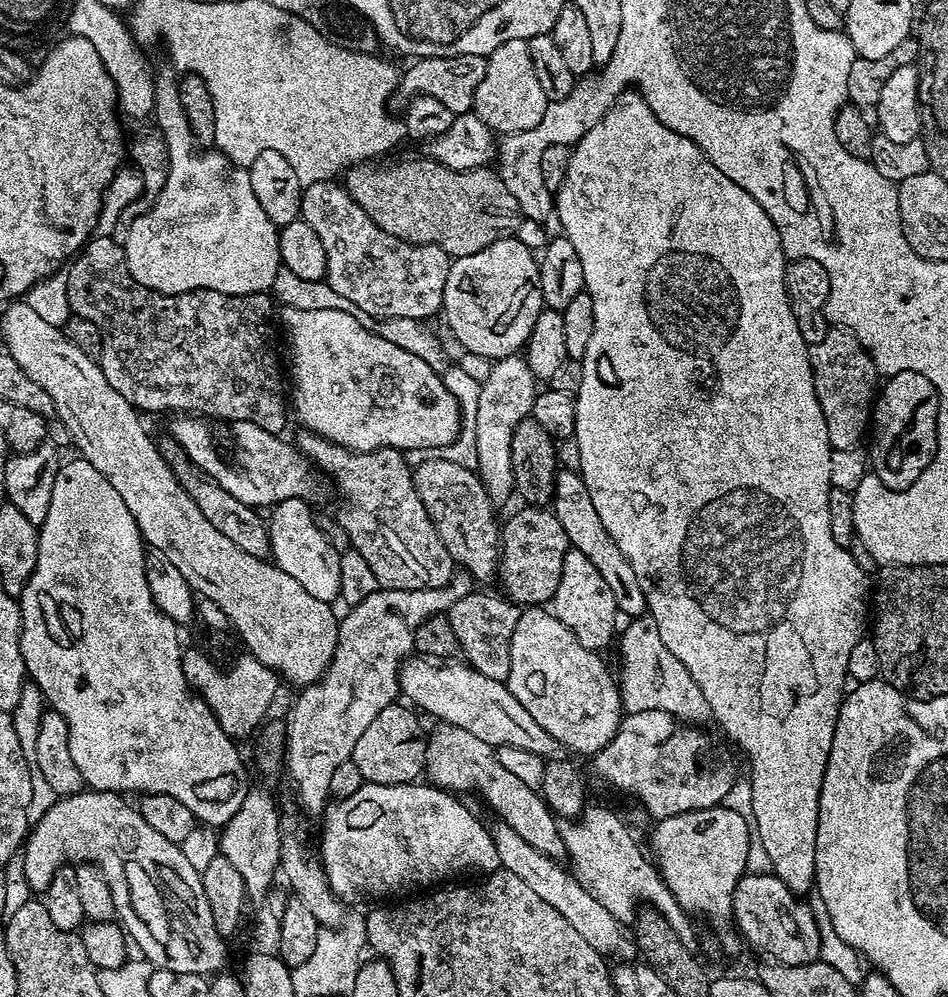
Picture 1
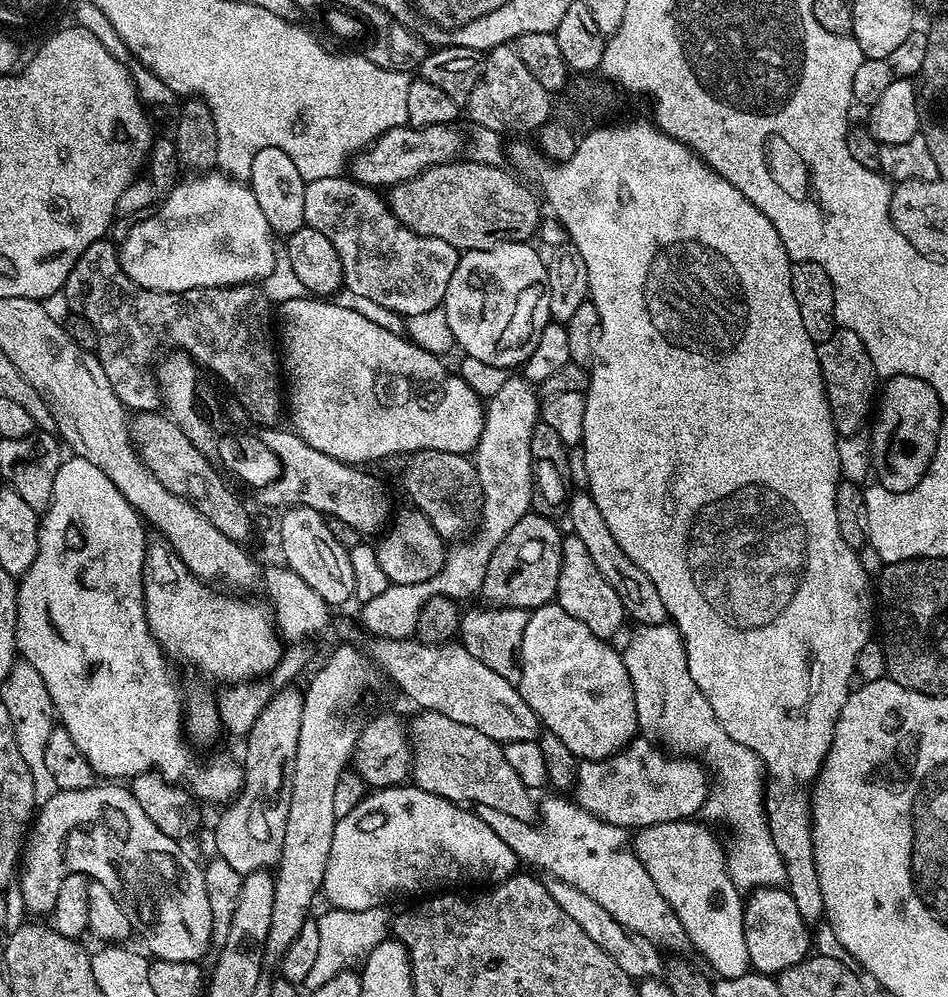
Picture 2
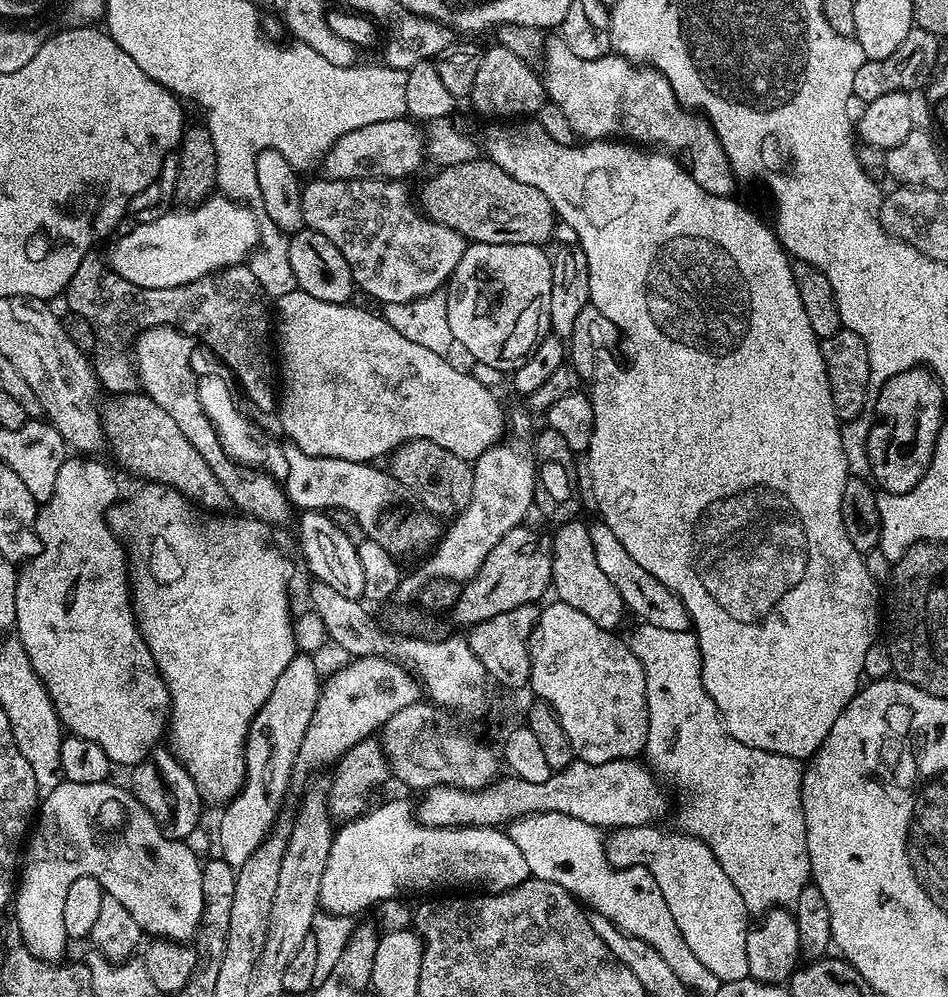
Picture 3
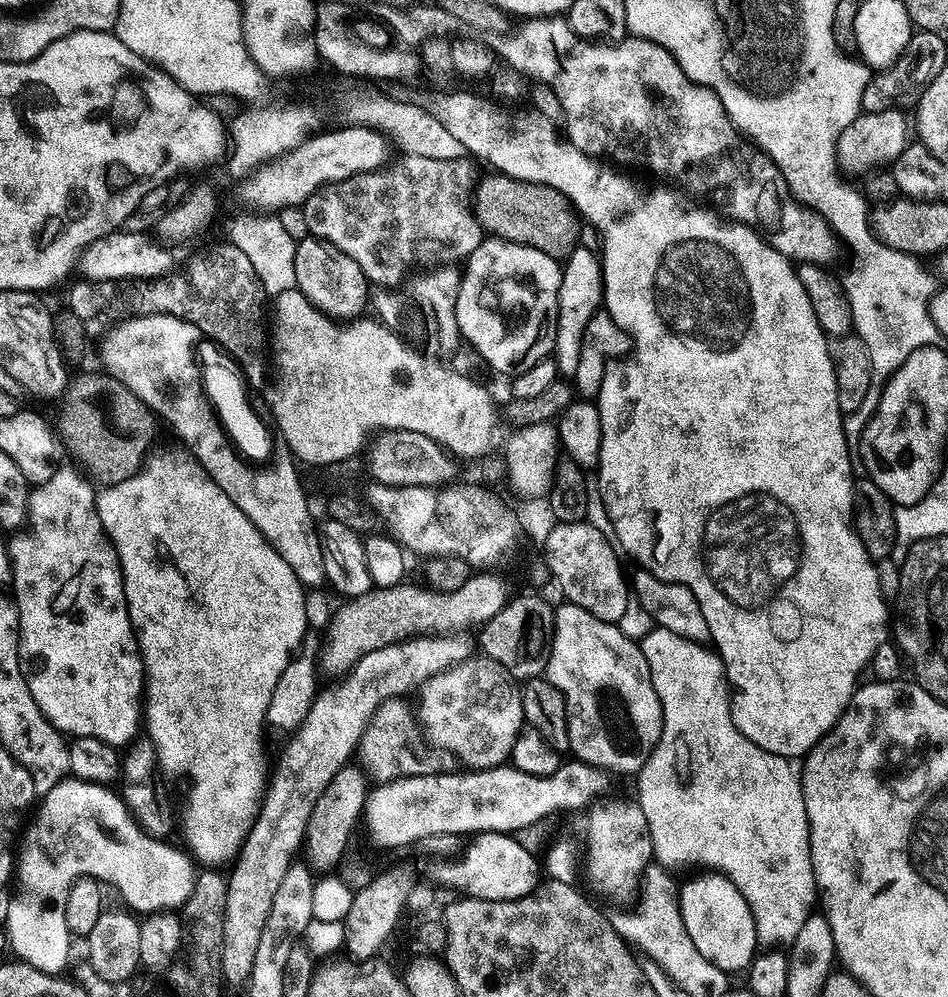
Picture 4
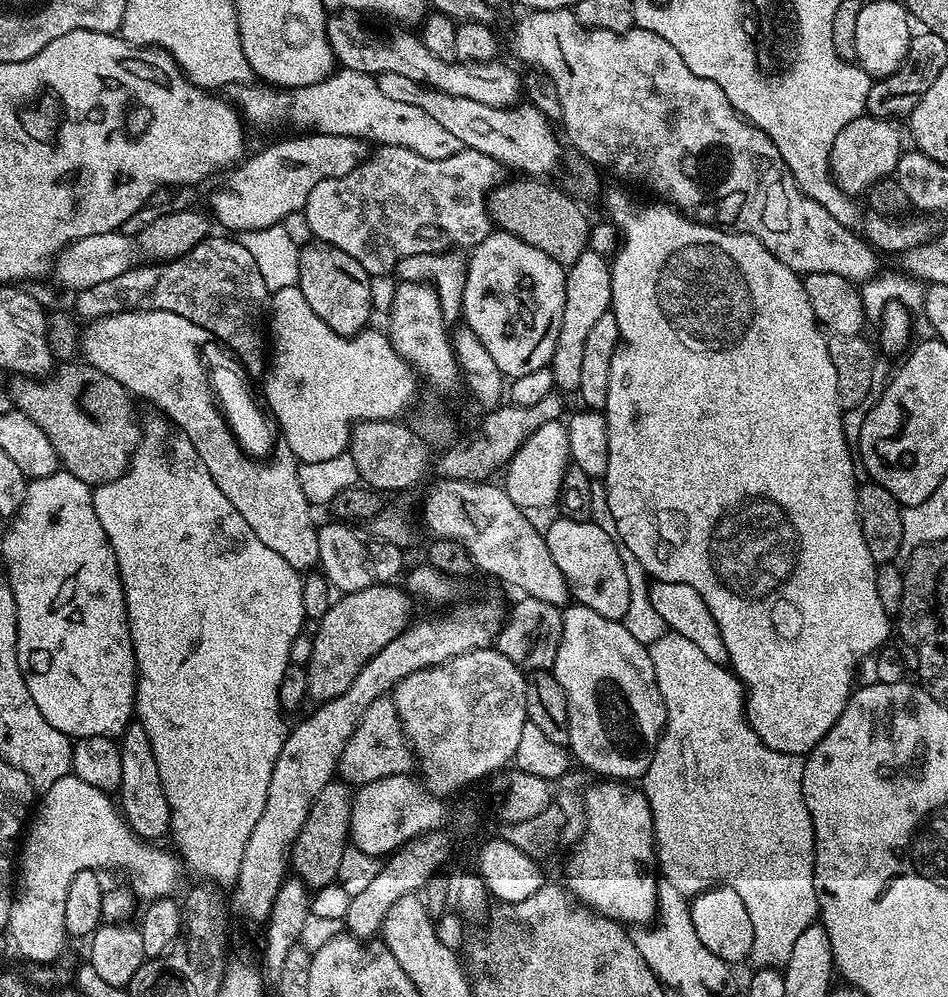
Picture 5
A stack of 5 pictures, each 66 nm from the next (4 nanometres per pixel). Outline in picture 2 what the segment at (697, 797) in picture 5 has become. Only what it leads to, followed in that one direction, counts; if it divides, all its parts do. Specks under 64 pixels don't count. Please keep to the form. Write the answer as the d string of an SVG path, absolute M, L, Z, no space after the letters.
M668 622L645 624L642 632L645 636L634 637L628 649L622 652L626 670L635 673L636 664L640 664L640 672L644 675L636 674L632 678L639 727L656 728L655 739L669 753L699 760L714 777L715 783L708 789L708 800L703 811L732 824L728 872L736 887L741 890L781 887L788 875L772 841L768 815L764 813L764 763L758 754L754 754L754 750L742 746L742 742L734 742L734 738L722 730L718 718L714 718L710 702L706 702L702 690L694 686L694 678L690 678L684 645L673 625Z

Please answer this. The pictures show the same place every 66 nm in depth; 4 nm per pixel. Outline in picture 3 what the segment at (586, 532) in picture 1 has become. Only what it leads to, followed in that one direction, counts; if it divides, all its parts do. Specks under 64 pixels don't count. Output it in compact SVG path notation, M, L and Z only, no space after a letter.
M599 518L593 520L594 522L588 524L588 534L590 542L594 544L594 558L598 558L598 566L601 567L602 574L606 574L606 578L610 578L618 594L622 594L625 609L631 615L633 612L640 624L658 626L658 630L689 631L690 621L684 603L669 588L662 586L662 582L654 578L654 574L646 574L646 570L642 570L642 566L638 566L638 562L634 562L634 558L626 554L626 546L618 542L610 526L606 526Z

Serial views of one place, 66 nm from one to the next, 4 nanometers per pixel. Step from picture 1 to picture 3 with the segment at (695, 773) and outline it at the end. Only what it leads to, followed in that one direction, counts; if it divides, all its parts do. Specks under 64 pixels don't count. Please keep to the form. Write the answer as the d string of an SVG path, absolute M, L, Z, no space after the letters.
M573 759L570 766L561 772L553 772L546 782L526 782L515 778L497 779L487 788L479 788L476 792L467 792L465 788L430 788L418 800L418 819L426 826L435 828L490 828L504 826L523 816L532 816L536 812L557 812L570 814L570 818L578 818L582 822L590 822L595 828L609 830L608 828L644 828L655 825L664 816L668 808L668 800L664 797L661 781L639 759L615 760L591 764L585 760Z

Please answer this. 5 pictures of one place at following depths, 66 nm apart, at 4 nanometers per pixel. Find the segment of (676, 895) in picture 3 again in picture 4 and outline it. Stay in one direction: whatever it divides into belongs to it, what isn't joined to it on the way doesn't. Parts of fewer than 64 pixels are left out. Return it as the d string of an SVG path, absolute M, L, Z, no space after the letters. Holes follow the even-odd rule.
M600 802L595 805L587 813L588 816L588 852L586 848L586 868L588 864L588 876L592 880L600 880L600 888L604 892L610 892L616 896L624 896L632 887L637 887L638 881L641 879L642 873L649 867L649 864L653 861L654 858L654 849L652 846L652 841L648 838L648 823L644 817L644 812L640 809L639 803L632 802L632 804L626 804L624 802L616 802L614 804L604 804L608 802ZM711 870L700 875L704 876L696 876L678 888L680 913L686 934L690 934L690 942L694 942L694 950L698 950L702 958L714 962L714 966L723 972L743 973L758 954L754 914L734 882Z

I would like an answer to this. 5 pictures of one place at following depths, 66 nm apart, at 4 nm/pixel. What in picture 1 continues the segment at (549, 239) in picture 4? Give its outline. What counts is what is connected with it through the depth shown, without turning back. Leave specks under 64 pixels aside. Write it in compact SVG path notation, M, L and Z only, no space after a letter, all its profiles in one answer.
M423 158L424 160L396 160L393 164L380 164L384 162L365 162L356 164L343 173L342 186L354 198L354 202L358 202L358 206L362 206L362 210L366 210L366 214L376 223L382 230L386 230L388 236L393 236L399 240L405 240L411 244L433 244L442 250L446 250L446 254L450 258L457 256L469 256L470 254L478 254L478 250L482 250L486 246L493 244L495 240L507 237L508 232L515 226L518 221L518 209L514 194L510 194L510 190L506 190L504 183L500 181L499 175L491 167L475 168L474 170L450 170L446 166L442 166L437 160L431 158Z

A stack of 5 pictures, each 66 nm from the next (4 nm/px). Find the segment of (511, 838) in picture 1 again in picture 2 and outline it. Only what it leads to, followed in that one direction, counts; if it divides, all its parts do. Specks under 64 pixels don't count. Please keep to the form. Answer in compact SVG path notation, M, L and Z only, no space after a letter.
M549 879L546 885L554 902L558 902L558 906L562 906L562 910L566 910L566 914L570 914L570 918L574 918L574 922L578 922L582 930L586 930L586 938L598 942L598 946L606 950L606 954L610 954L610 958L614 958L614 962L618 962L618 966L622 966L622 970L626 970L626 974L633 981L650 980L663 973L665 959L661 949L654 942L650 942L650 938L642 938L642 934L634 934L626 926L622 926L622 922L610 918L610 913L604 907L598 906L594 898L582 894L582 890L561 880Z

